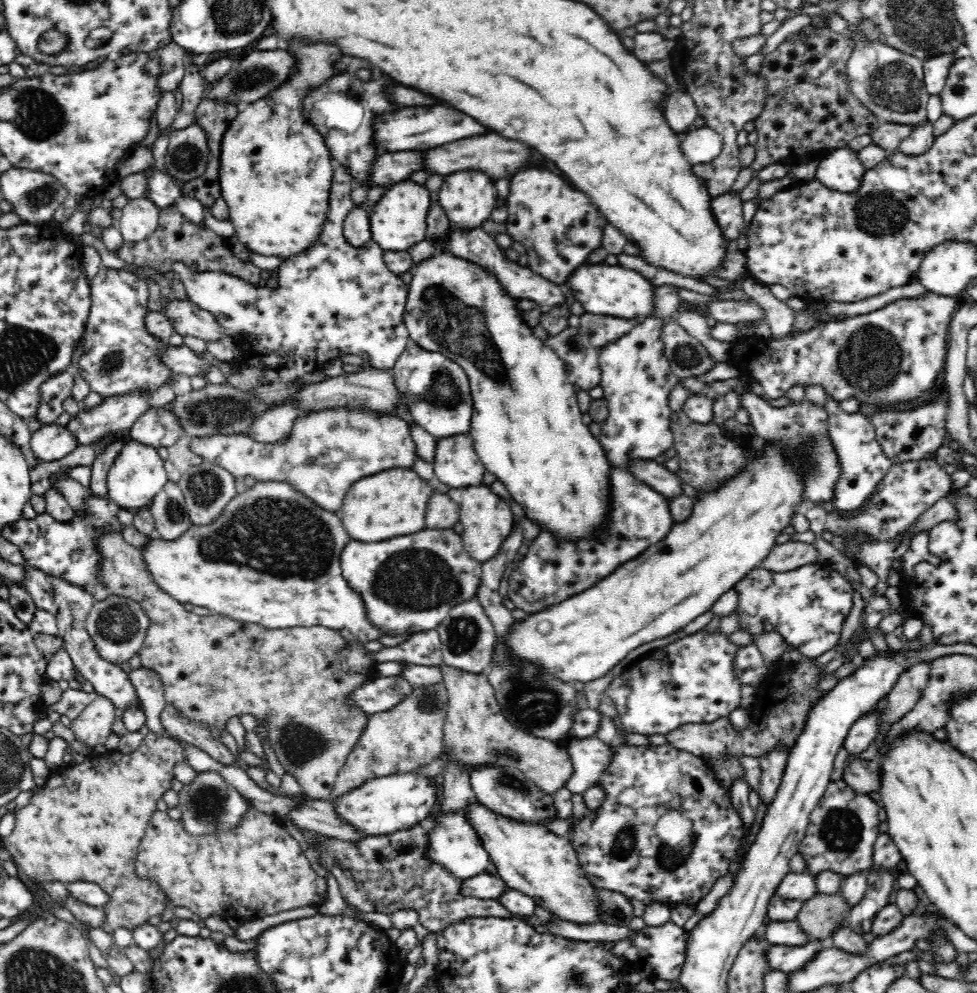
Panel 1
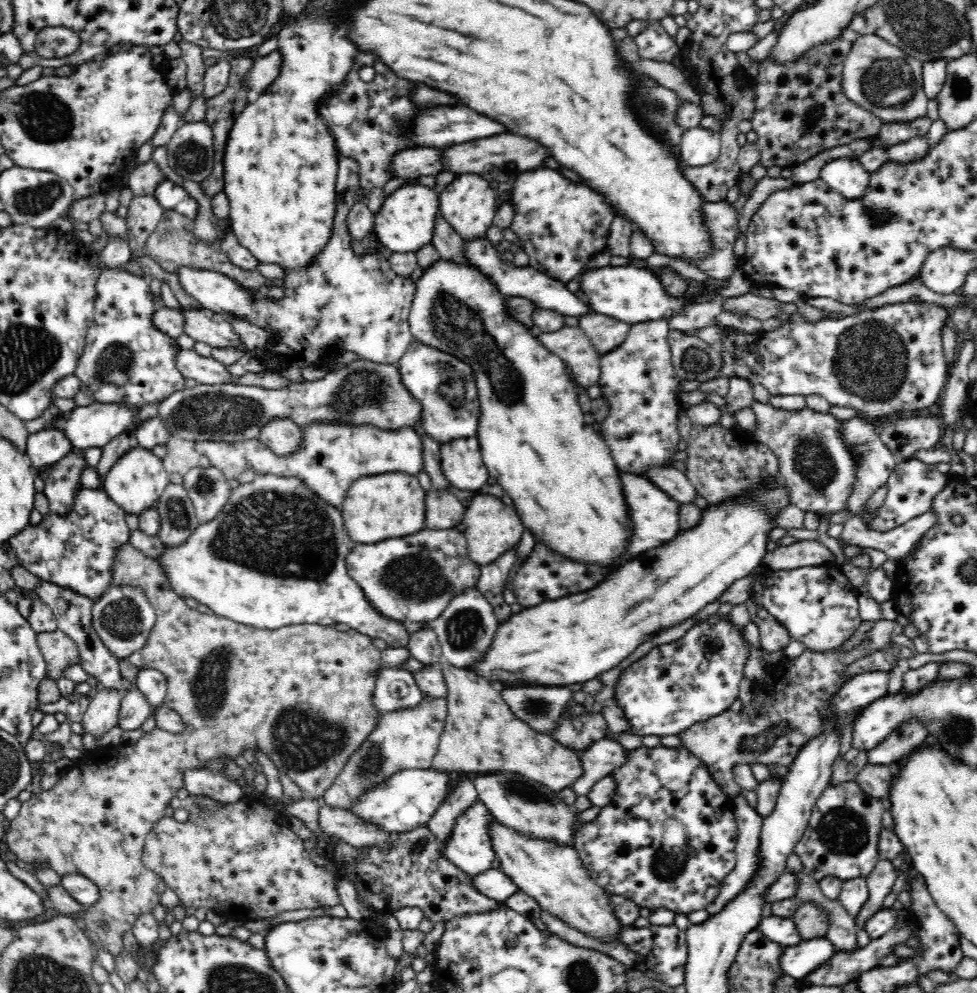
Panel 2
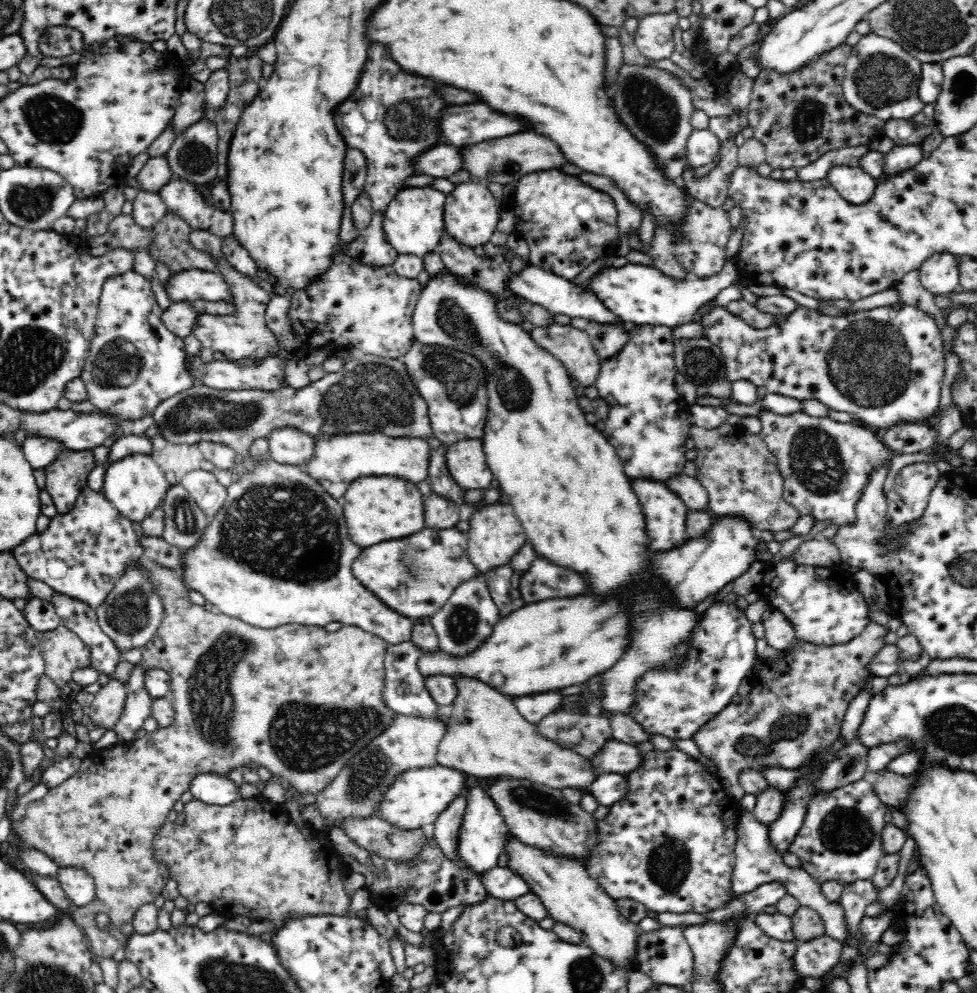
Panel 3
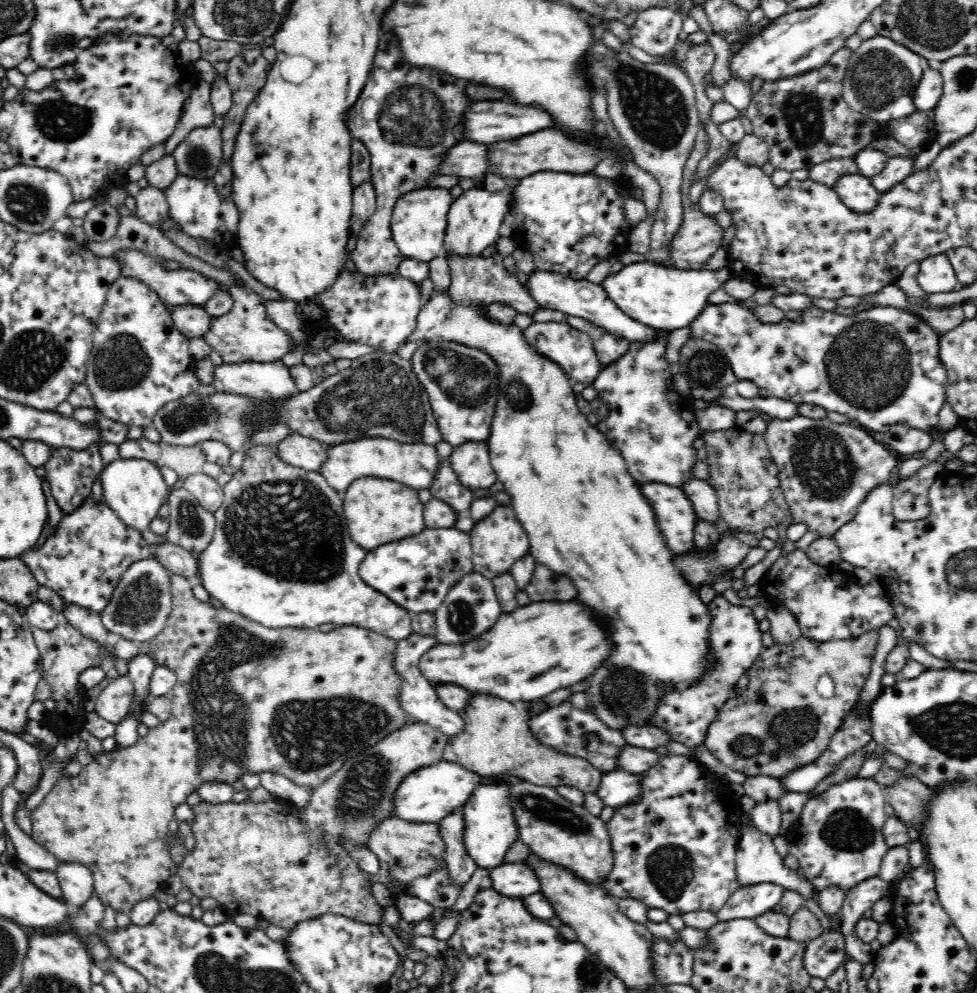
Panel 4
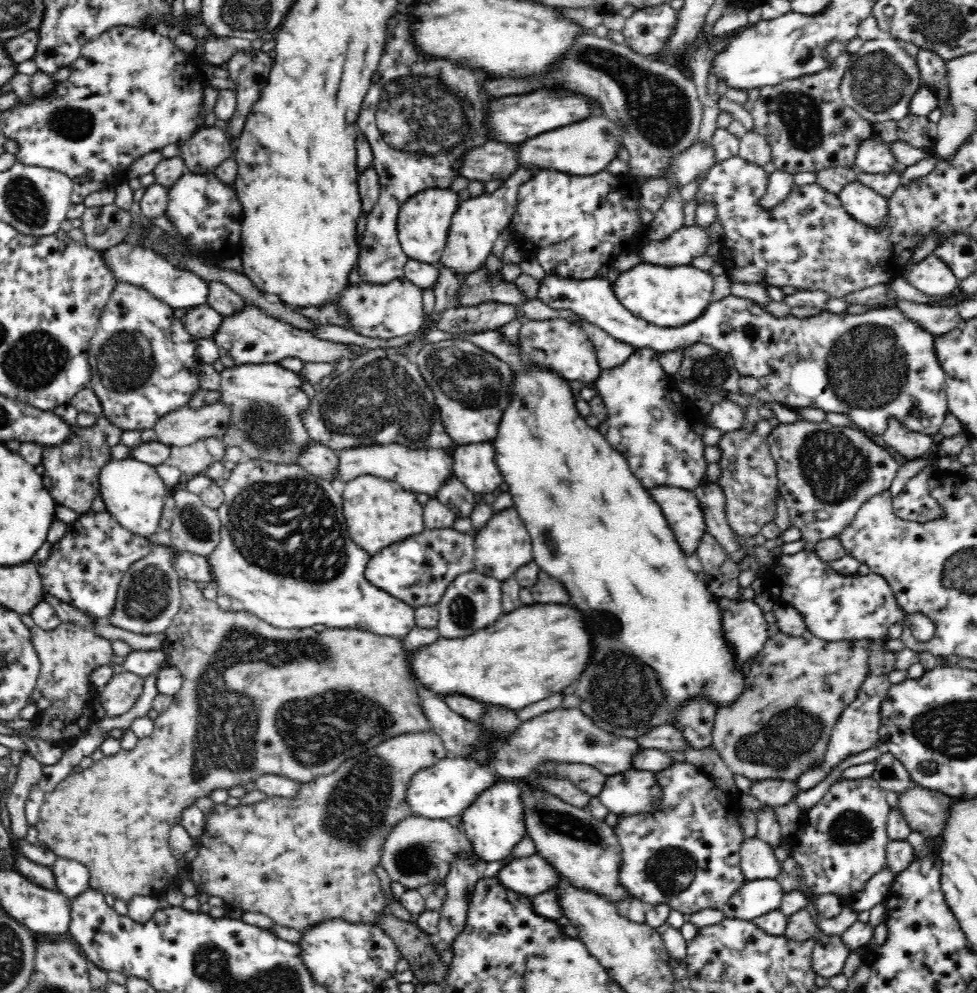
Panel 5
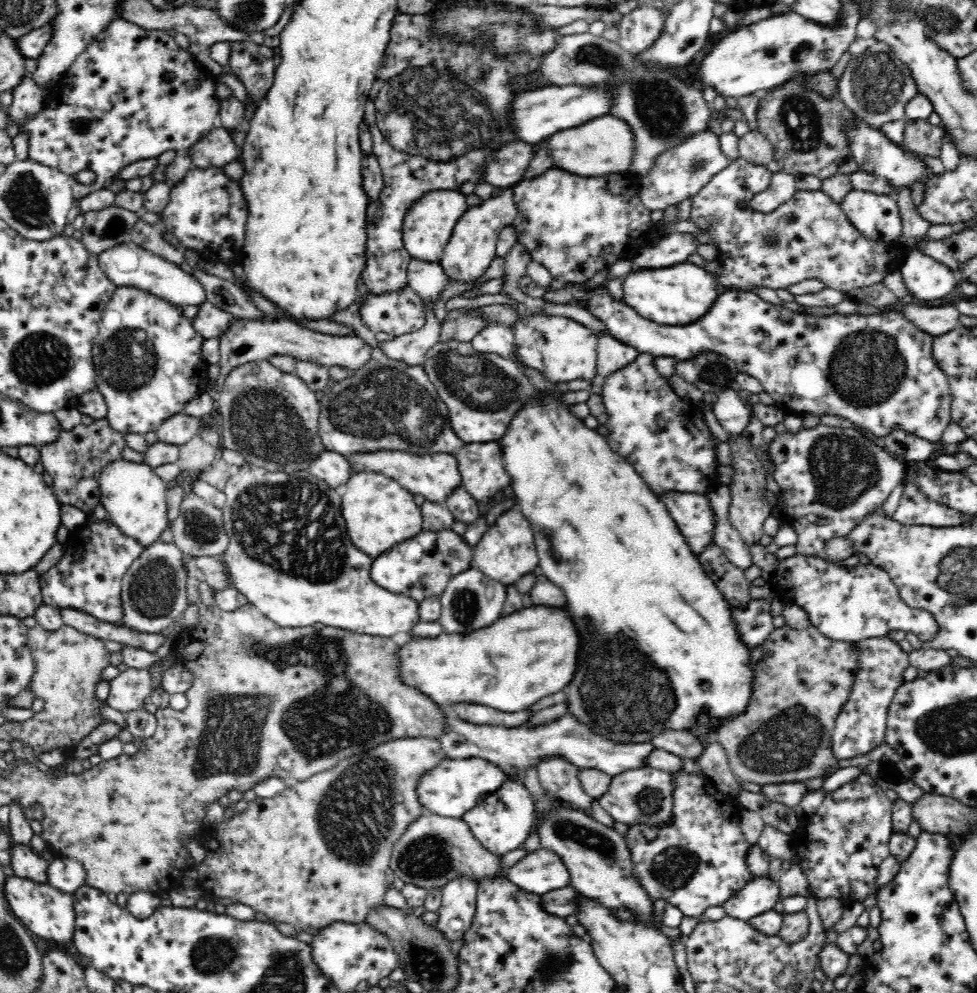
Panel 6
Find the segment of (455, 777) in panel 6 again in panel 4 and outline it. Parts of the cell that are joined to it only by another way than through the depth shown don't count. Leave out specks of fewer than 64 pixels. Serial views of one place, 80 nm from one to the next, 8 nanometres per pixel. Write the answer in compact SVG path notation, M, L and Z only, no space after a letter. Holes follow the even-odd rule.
M439 760L432 766L418 769L402 778L394 792L390 814L410 823L437 823L452 810L460 806L463 808L472 790L481 784L482 776L466 770L458 763Z

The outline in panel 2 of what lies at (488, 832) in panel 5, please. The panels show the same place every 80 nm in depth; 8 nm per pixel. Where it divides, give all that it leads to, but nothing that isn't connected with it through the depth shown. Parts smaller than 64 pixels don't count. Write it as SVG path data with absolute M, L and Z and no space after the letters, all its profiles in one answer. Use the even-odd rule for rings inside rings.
M478 799L464 814L460 814L452 826L452 832L446 840L440 842L440 853L442 857L449 860L459 870L466 873L466 875L476 876L482 874L486 870L492 869L492 862L496 860L496 853L492 849L490 843L490 835L488 835L488 822L492 820L493 816L488 811L486 805Z

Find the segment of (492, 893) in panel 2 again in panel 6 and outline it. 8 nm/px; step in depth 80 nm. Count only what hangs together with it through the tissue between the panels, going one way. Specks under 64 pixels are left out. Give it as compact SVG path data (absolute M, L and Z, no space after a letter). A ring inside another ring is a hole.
M546 849L527 853L518 863L503 872L516 887L532 894L543 895L570 884L570 875L561 858Z

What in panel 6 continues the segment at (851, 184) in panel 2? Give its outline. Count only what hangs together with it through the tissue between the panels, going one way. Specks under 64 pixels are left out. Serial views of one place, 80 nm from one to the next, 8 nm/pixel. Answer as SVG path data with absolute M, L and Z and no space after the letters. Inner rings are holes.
M850 188L840 201L850 222L872 241L897 243L902 219L895 197Z

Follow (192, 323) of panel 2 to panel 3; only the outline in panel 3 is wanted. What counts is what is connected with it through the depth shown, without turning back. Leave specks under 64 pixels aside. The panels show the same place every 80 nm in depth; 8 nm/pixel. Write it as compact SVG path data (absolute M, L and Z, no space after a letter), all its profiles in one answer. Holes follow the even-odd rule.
M194 228L190 232L190 242L194 249L200 249L216 255L219 259L219 272L229 282L233 292L233 305L236 308L236 316L199 314L192 326L193 334L201 343L201 346L212 348L214 351L224 352L233 362L240 358L268 358L274 356L279 351L279 344L274 337L274 333L266 327L265 309L271 294L261 285L256 285L250 276L237 271L223 256L222 238L204 230L204 228Z

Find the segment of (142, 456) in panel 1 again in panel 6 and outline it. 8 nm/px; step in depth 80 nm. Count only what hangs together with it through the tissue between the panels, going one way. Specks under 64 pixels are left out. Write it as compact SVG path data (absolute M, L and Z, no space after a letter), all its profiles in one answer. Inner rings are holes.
M122 458L116 459L104 466L98 482L99 502L107 510L107 517L124 534L135 538L146 547L158 541L158 536L170 523L166 514L166 497L170 485L154 472L152 466Z

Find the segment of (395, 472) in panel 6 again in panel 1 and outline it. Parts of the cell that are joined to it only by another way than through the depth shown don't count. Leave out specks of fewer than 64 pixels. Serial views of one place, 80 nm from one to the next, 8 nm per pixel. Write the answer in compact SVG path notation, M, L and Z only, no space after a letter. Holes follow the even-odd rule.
M328 406L322 410L306 412L294 418L290 434L280 442L256 442L248 435L212 434L210 436L190 437L190 450L202 460L217 464L231 472L235 478L251 476L256 482L285 482L294 487L294 491L322 506L324 510L338 512L340 500L352 482L369 477L382 470L411 468L416 456L416 445L410 438L407 422L394 412L373 412L367 408L350 406Z

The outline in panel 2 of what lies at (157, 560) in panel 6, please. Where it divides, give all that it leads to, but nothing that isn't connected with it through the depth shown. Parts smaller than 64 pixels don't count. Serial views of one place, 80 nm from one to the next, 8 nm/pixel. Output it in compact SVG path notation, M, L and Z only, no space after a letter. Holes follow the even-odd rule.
M111 586L93 606L92 627L109 652L119 661L130 657L146 645L156 622L154 608L149 604L145 592L136 587Z

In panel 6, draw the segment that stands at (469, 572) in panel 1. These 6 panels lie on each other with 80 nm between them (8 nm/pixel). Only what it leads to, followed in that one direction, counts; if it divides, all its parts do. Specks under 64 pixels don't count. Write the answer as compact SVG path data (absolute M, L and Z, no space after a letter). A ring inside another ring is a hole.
M452 529L430 532L423 530L388 552L376 556L370 566L370 577L375 584L395 594L402 594L420 604L426 598L440 598L450 579L466 569L473 568L474 547Z

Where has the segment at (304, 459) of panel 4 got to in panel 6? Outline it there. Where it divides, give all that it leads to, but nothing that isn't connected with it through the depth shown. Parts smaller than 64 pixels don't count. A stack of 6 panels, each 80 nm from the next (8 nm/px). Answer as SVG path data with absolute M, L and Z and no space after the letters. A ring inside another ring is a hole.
M326 448L308 464L307 470L310 474L325 480L332 488L346 484L351 475L347 457Z

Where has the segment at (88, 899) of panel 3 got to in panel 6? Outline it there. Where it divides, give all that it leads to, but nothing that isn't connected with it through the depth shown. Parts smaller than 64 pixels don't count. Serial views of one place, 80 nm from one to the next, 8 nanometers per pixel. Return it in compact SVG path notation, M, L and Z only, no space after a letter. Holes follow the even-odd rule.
M56 855L49 864L47 883L60 892L73 895L86 880L86 869L72 858Z

